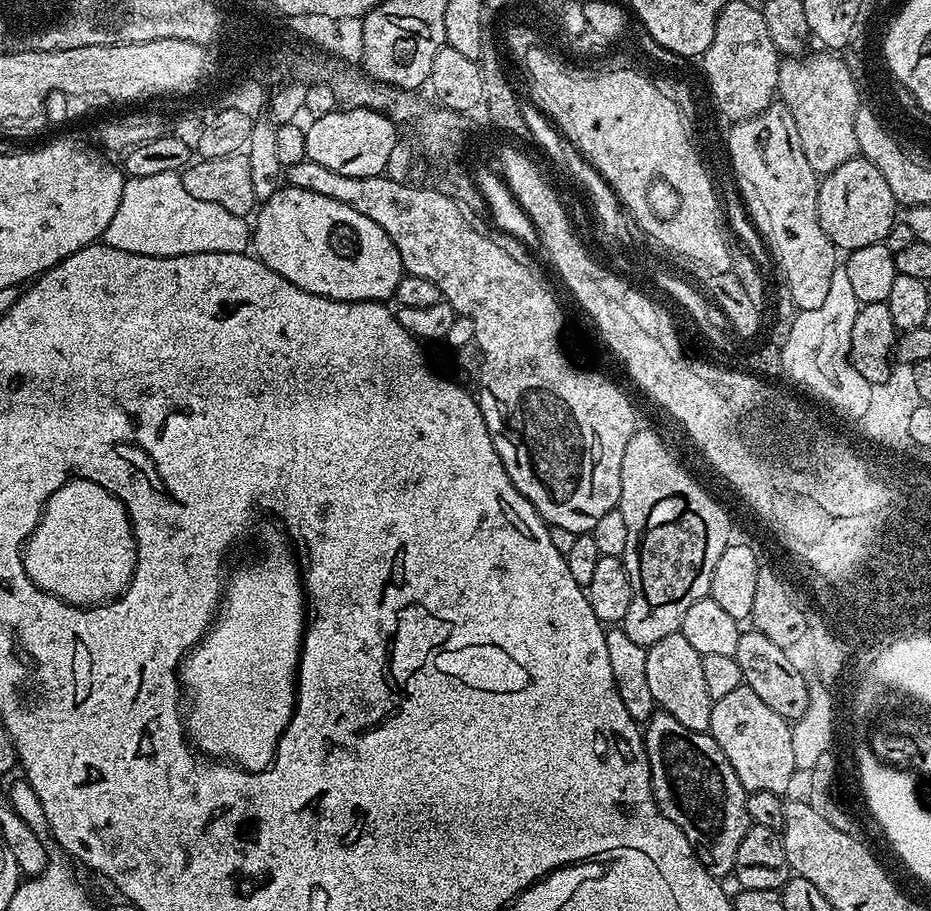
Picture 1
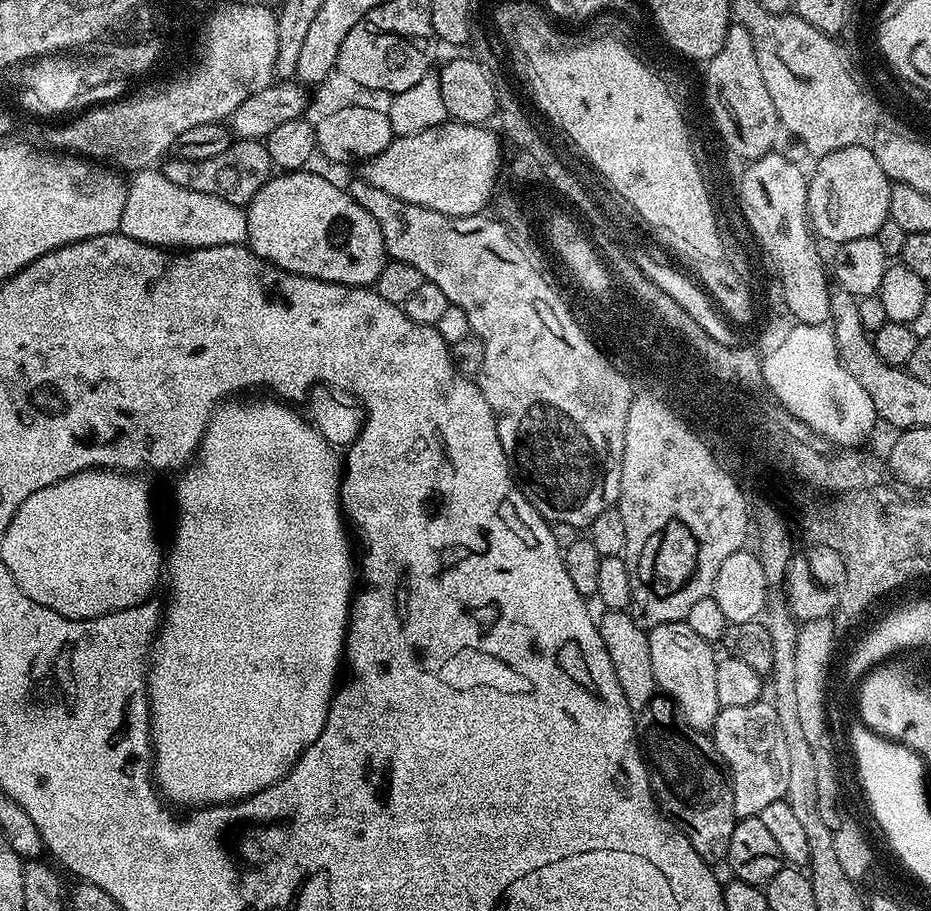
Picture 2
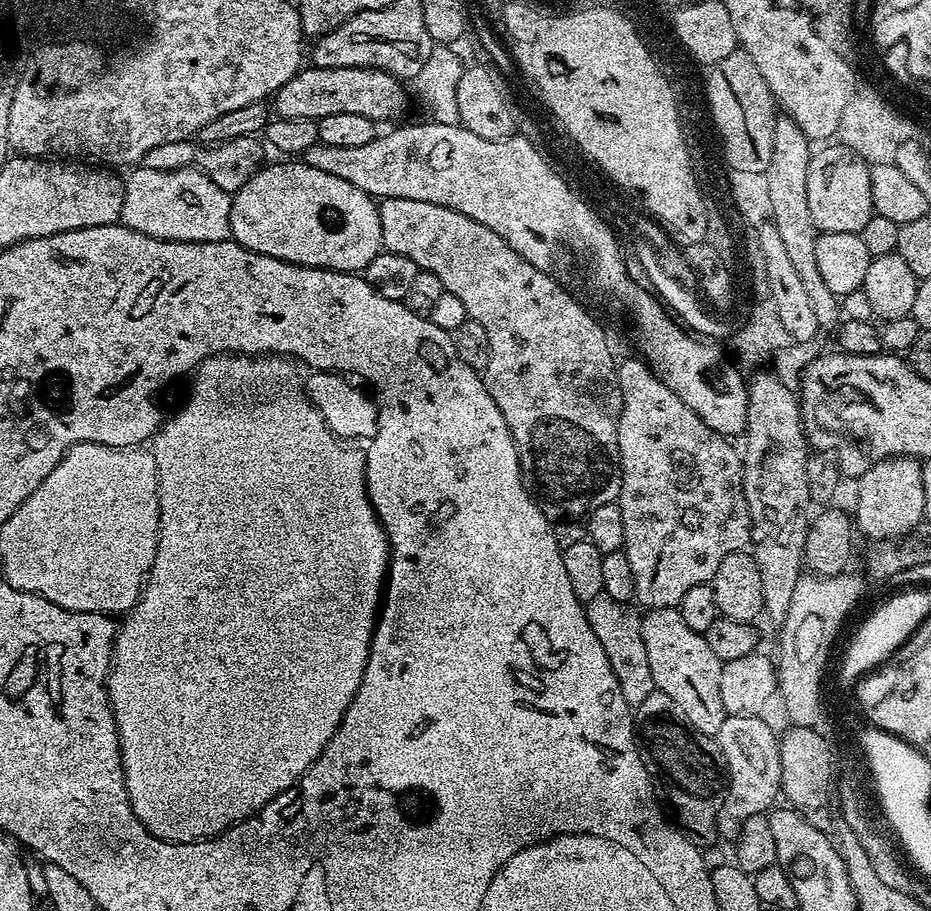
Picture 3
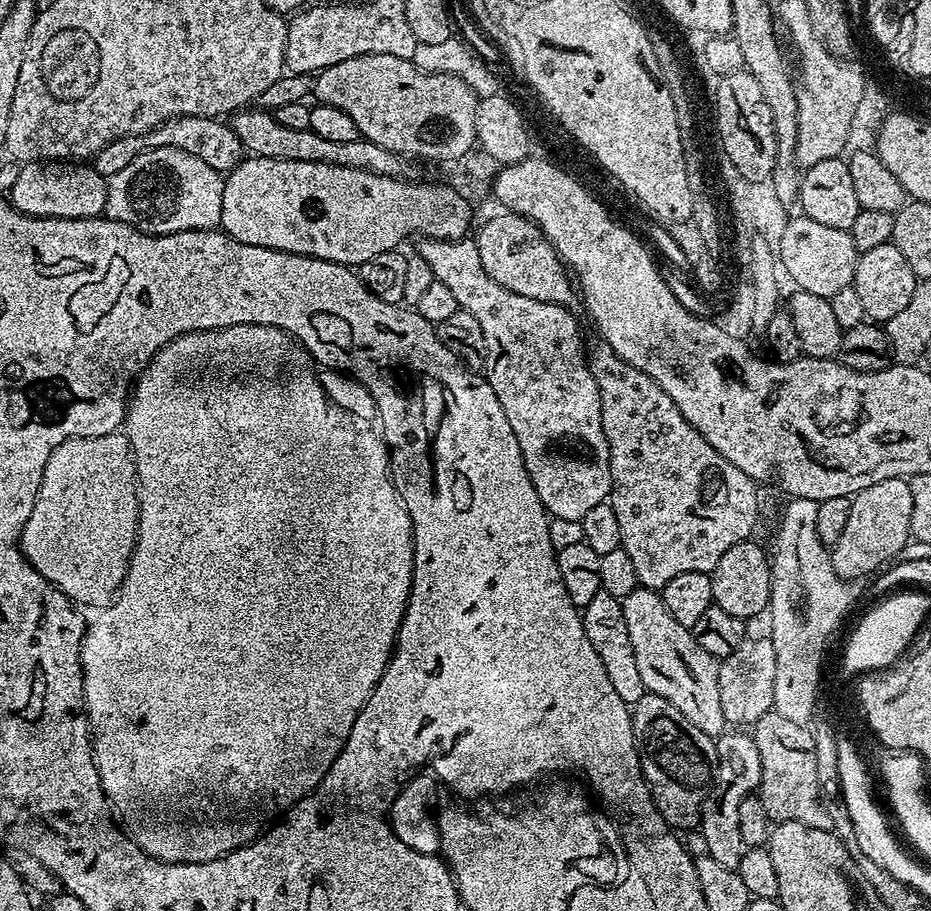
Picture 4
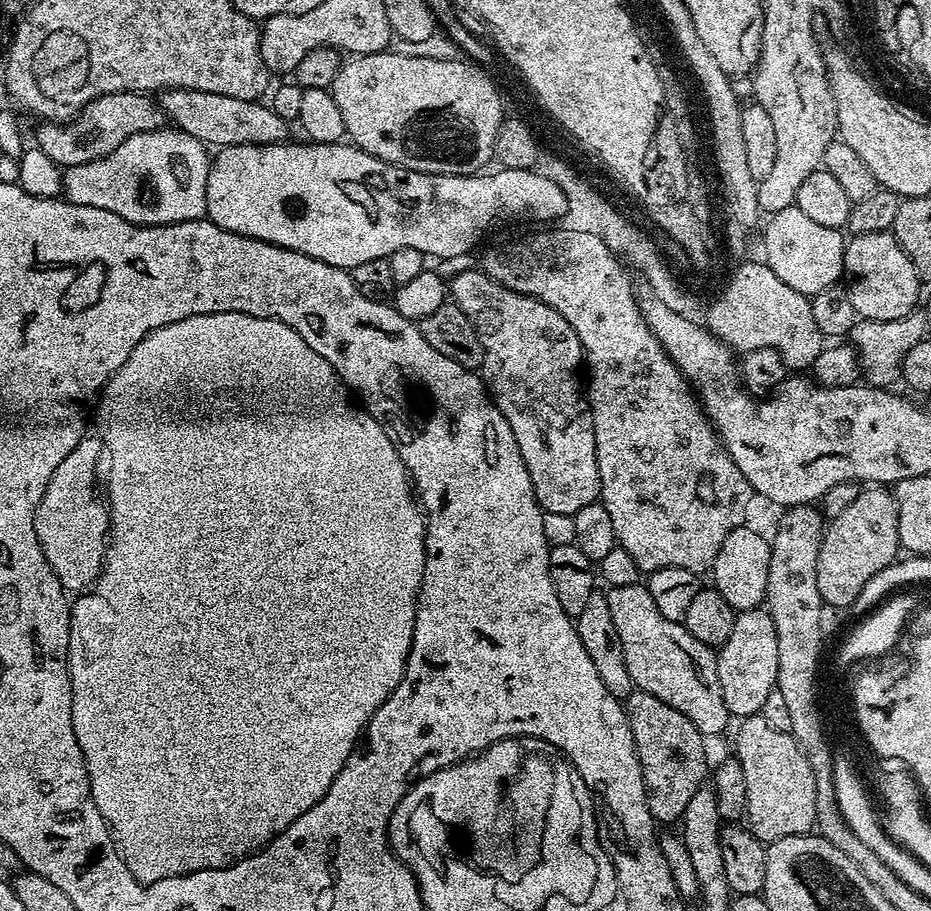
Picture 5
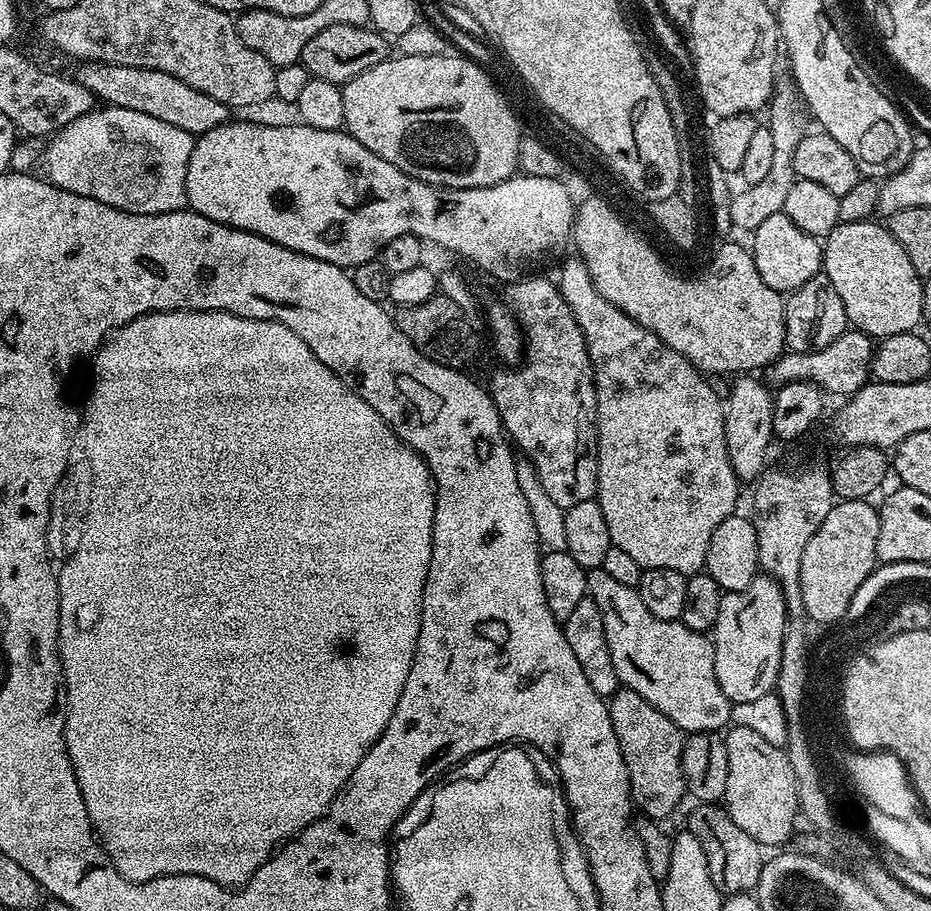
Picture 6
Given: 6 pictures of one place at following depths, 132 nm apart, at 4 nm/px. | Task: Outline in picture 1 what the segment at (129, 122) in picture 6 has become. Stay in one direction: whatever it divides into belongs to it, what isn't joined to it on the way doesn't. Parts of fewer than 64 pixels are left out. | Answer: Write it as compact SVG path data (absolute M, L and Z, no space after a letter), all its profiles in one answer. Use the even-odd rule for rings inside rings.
M167 172L150 174L150 178L134 176L125 179L122 202L118 202L118 211L114 213L110 226L106 226L102 240L103 243L114 246L114 250L147 256L181 256L195 252L248 252L250 224L245 217L230 214L226 206L194 198L186 191L186 186L182 186L180 172Z

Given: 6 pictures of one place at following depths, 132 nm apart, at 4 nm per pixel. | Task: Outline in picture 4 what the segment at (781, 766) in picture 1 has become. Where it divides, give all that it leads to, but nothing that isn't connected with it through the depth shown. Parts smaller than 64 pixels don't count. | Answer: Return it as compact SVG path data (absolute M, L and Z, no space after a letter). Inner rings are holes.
M728 730L716 740L716 778L700 811L698 833L704 839L706 855L722 866L739 869L746 845L738 830L738 806L742 798L753 795L759 789L762 778L762 758L758 758L758 746L744 730Z

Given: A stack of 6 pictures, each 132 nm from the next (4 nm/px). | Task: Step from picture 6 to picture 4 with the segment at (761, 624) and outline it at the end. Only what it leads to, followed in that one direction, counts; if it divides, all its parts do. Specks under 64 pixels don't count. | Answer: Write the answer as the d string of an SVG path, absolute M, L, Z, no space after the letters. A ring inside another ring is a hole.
M745 638L734 654L719 661L718 698L722 698L722 714L729 725L751 726L758 722L758 718L762 718L762 714L773 711L775 665L776 651L768 638Z

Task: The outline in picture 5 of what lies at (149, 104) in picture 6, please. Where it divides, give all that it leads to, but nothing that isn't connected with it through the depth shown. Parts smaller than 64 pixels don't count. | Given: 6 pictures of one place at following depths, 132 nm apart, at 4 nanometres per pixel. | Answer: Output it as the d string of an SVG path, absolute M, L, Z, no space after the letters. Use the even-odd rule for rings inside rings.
M169 88L167 90L161 91L158 96L158 103L161 108L164 110L165 117L175 127L179 128L181 132L190 134L194 138L198 138L206 146L213 146L217 149L229 148L230 146L242 146L243 144L283 144L289 139L288 128L290 128L289 121L282 119L278 114L274 114L274 110L264 102L260 100L247 100L246 98L230 98L227 94L210 94L209 92L203 92L202 90L186 90L185 88Z

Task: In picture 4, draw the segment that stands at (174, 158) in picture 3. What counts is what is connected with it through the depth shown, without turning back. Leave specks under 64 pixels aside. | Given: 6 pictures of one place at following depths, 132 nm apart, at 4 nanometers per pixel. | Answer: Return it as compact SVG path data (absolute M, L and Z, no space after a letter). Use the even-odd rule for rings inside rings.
M179 116L150 129L149 132L143 132L137 136L120 136L111 144L107 144L96 155L94 167L98 170L98 174L102 174L106 178L113 176L118 174L118 170L130 166L130 162L134 162L134 158L138 158L138 154L147 152L149 148L186 150L186 154L194 154L194 158L202 158L202 162L206 162L206 166L210 166L222 174L233 172L246 156L242 142L234 134L231 125L223 119L215 116Z

